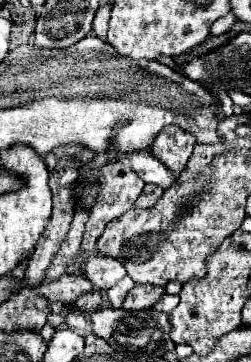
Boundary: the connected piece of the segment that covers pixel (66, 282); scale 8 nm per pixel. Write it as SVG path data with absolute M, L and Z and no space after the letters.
M62 275L58 281L50 283L44 281L42 285L42 295L50 297L50 301L64 301L64 303L74 303L80 295L90 293L94 285L80 275Z

